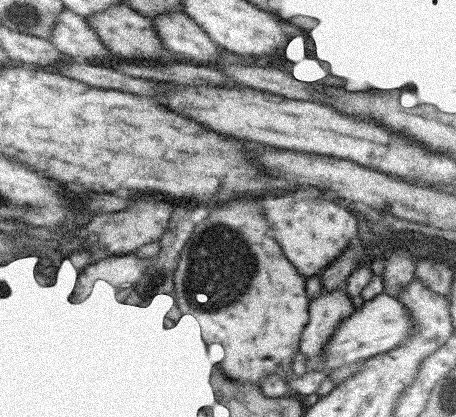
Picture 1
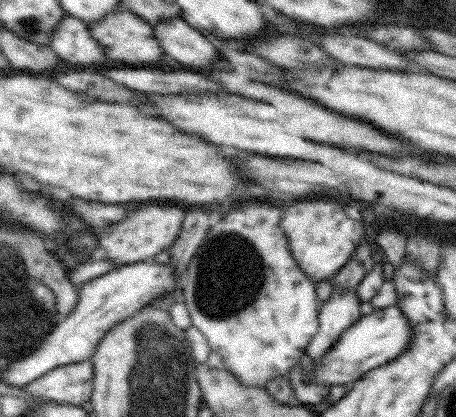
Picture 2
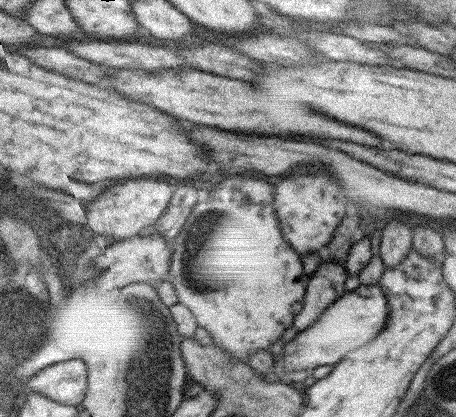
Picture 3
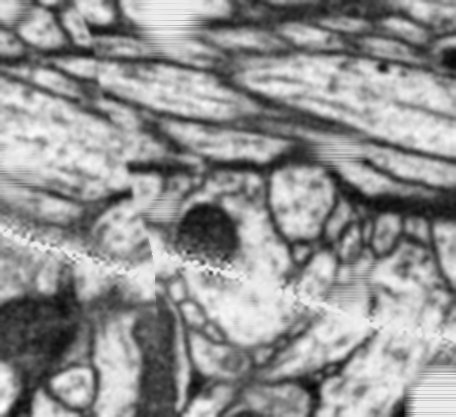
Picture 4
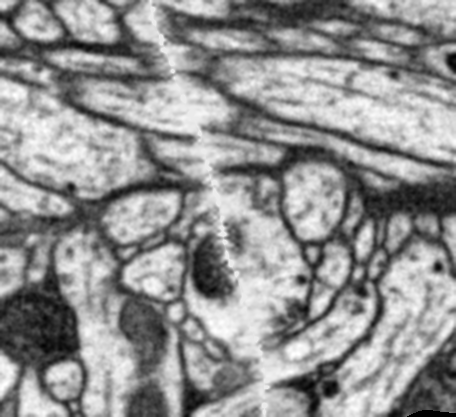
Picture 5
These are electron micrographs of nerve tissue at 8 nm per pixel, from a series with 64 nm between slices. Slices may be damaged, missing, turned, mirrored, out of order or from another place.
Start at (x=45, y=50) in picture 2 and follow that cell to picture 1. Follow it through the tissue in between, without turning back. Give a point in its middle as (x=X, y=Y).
(x=33, y=52)

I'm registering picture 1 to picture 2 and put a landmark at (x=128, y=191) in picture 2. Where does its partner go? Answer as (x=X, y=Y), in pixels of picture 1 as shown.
(x=118, y=180)

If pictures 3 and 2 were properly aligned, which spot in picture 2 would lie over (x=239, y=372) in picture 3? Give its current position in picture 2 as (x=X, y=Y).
(x=253, y=392)

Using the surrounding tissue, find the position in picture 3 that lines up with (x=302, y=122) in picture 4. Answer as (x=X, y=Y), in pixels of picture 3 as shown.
(x=311, y=128)

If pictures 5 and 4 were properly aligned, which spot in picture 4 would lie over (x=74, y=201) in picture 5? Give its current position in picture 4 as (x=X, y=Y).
(x=69, y=204)

